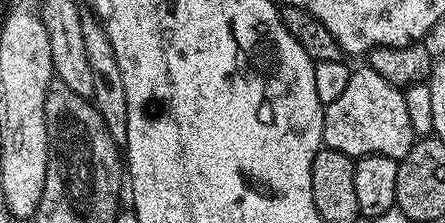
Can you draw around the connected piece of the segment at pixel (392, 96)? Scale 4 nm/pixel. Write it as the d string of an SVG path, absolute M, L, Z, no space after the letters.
M370 65L352 70L349 85L345 85L341 97L337 101L326 104L321 111L321 136L323 147L333 149L337 153L345 153L352 157L361 155L384 155L401 160L409 153L409 149L417 141L413 125L409 125L409 113L405 109L403 91L393 86L381 73L377 73Z

